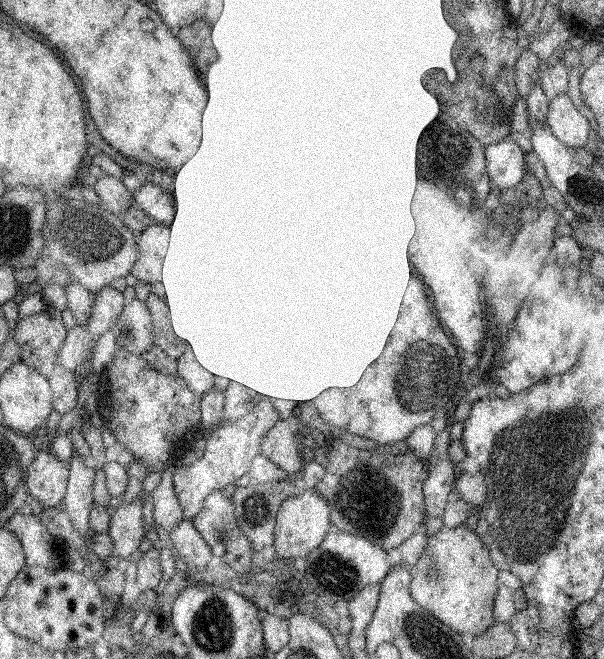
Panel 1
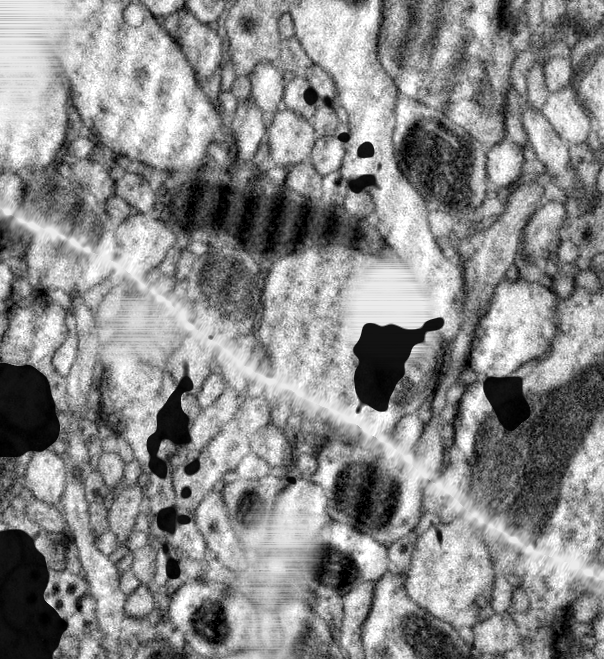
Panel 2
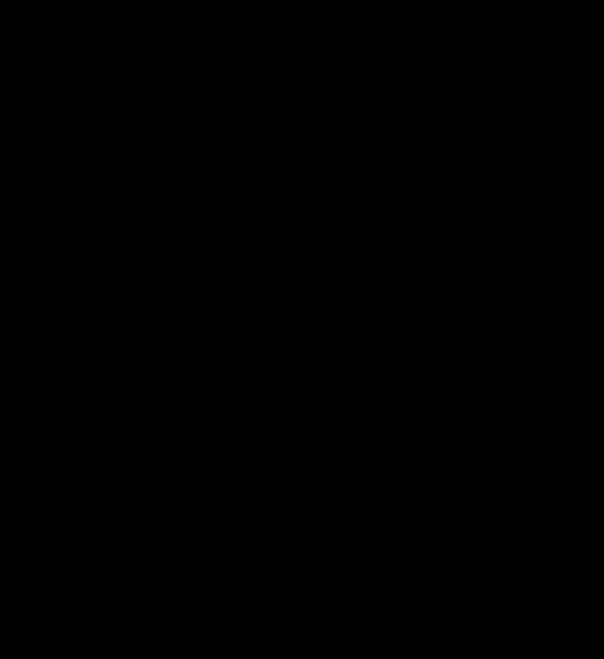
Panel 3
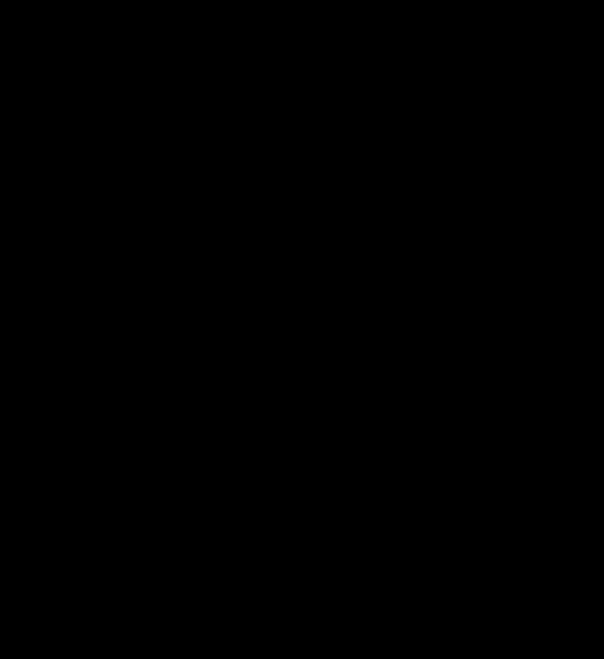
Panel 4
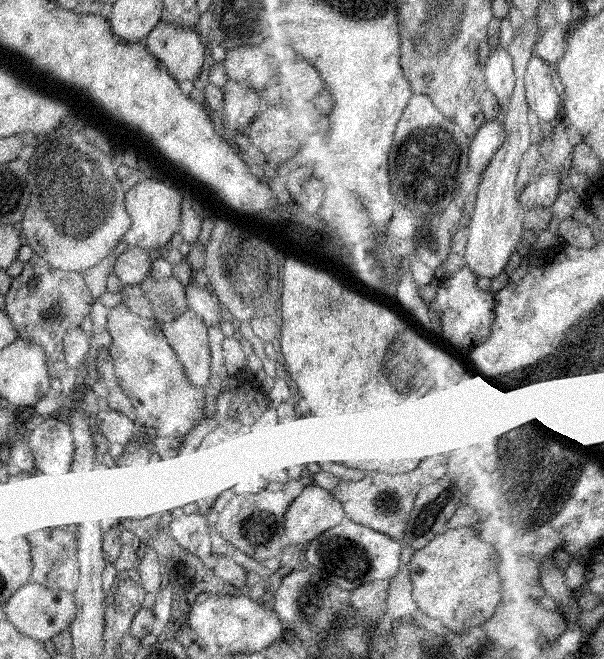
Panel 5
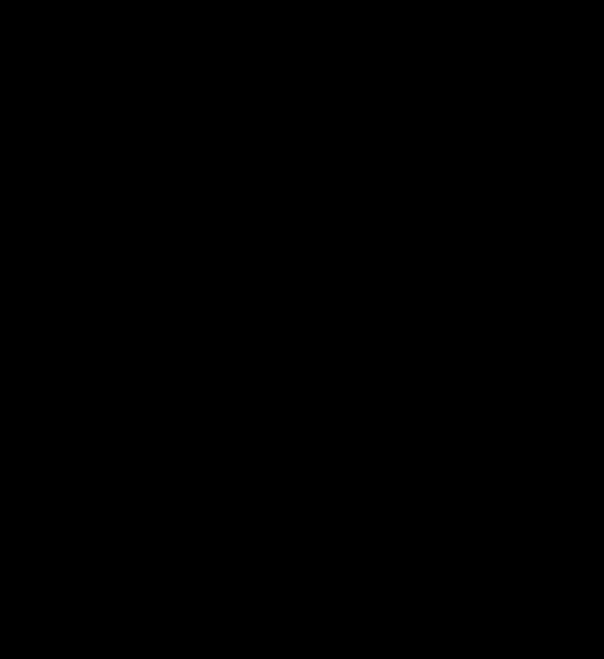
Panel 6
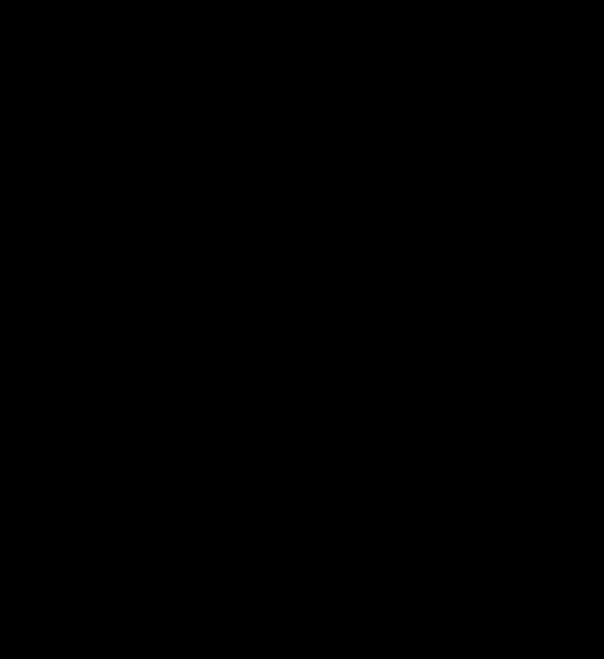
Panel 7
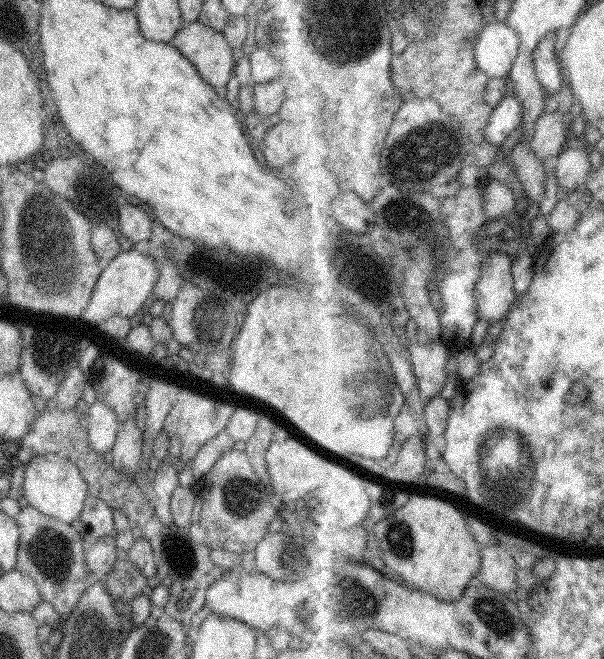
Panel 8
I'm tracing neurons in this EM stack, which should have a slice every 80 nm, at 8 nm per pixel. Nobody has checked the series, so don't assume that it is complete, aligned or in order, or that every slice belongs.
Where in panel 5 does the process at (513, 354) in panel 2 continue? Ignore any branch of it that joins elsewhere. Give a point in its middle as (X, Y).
(467, 319)

